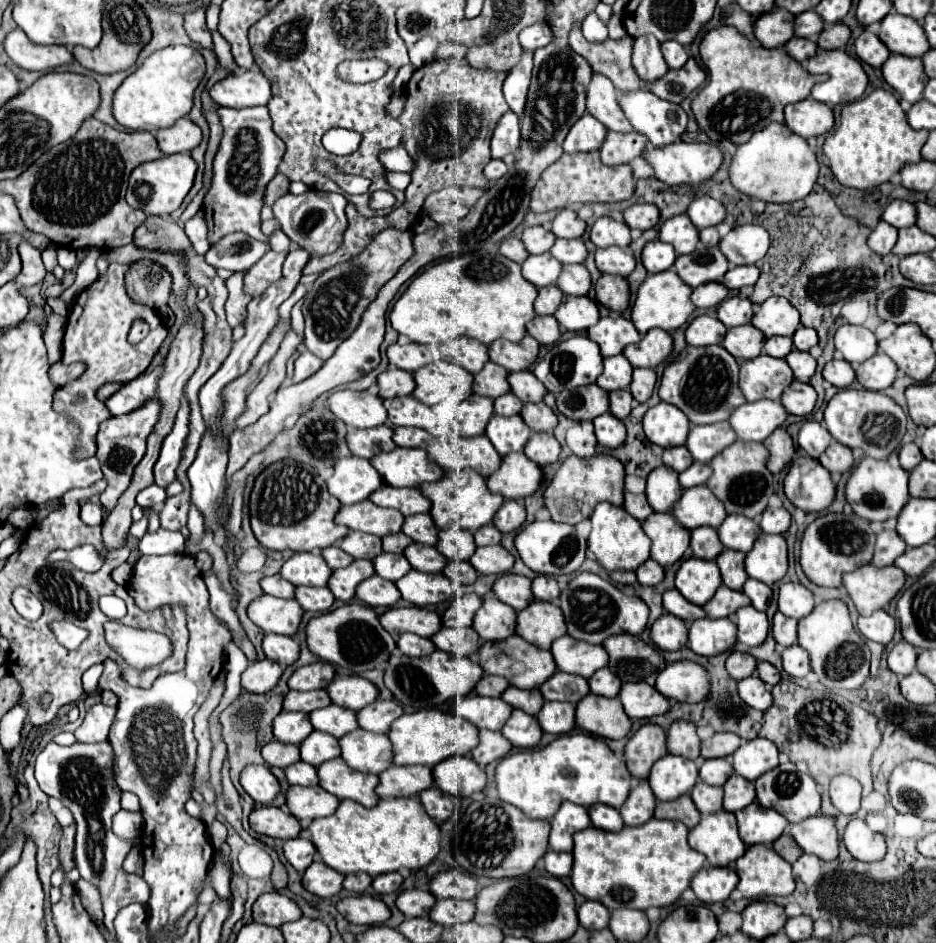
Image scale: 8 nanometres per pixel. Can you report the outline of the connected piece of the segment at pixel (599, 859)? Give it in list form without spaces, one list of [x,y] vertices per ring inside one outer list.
[[[656,818],[636,828],[624,826],[620,832],[604,832],[588,826],[574,834],[572,886],[586,900],[596,900],[608,910],[670,906],[706,862],[704,854],[688,846],[686,836],[688,828],[682,822]]]

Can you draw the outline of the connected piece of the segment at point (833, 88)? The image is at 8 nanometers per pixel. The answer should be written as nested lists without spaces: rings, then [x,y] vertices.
[[[820,50],[816,58],[804,62],[804,68],[810,74],[828,74],[826,82],[820,82],[812,88],[812,98],[830,106],[850,104],[862,98],[868,76],[858,58],[838,50]]]

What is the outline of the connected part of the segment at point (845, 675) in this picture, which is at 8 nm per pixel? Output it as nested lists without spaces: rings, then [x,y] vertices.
[[[842,600],[820,602],[806,618],[802,618],[798,622],[798,644],[808,650],[812,670],[828,690],[856,690],[866,682],[870,670],[870,648],[854,630],[848,606]]]

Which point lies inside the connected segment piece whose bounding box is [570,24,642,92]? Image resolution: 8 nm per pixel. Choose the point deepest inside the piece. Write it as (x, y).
(611, 58)

